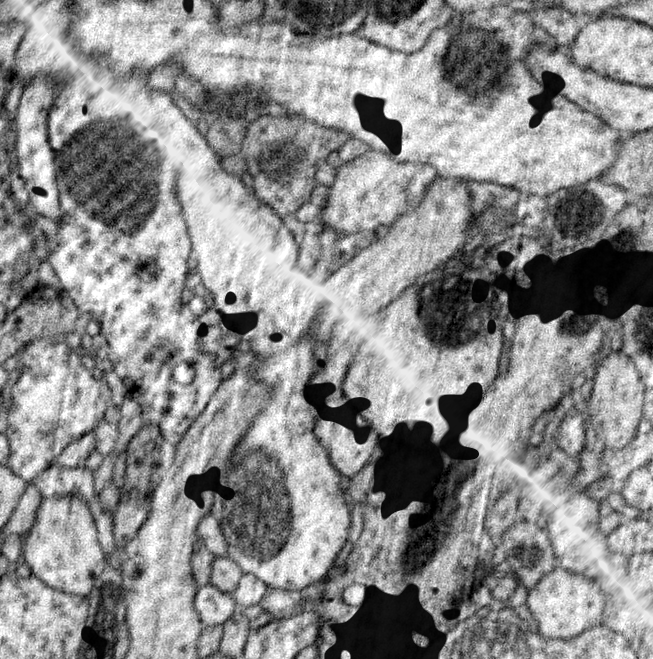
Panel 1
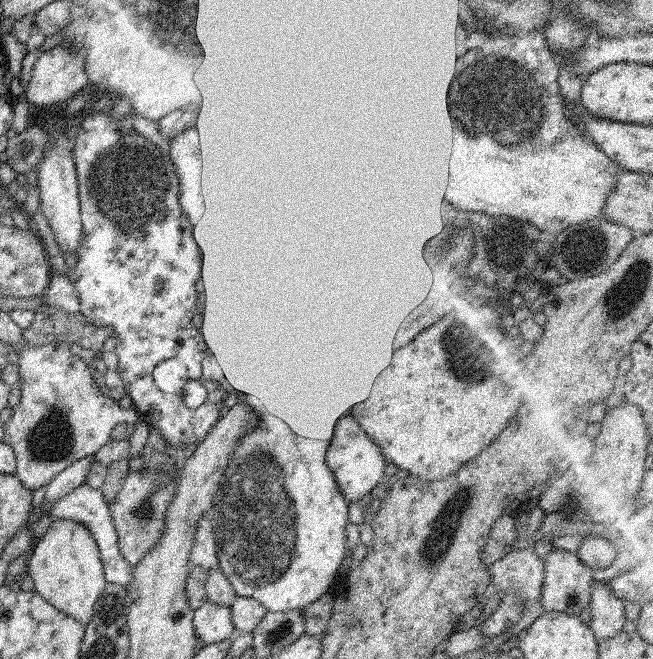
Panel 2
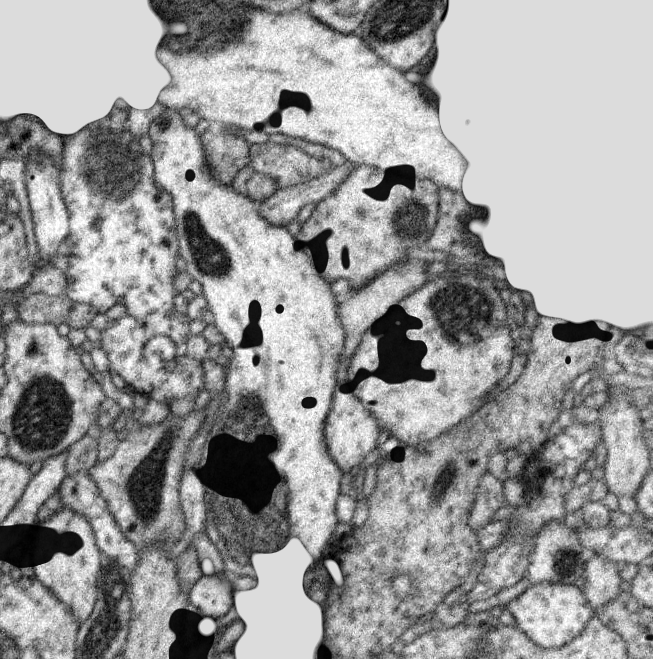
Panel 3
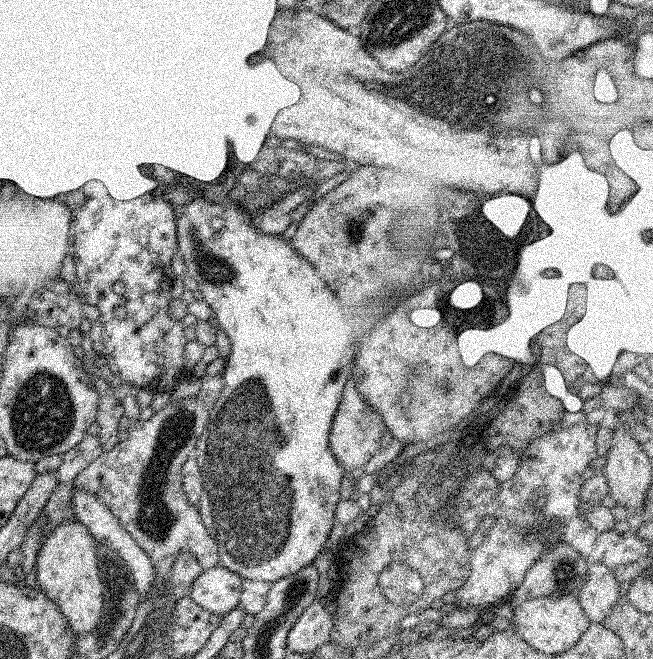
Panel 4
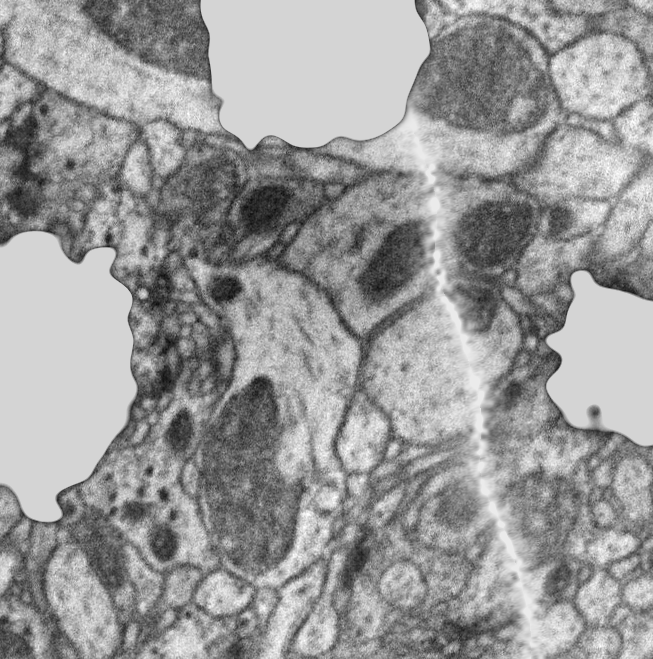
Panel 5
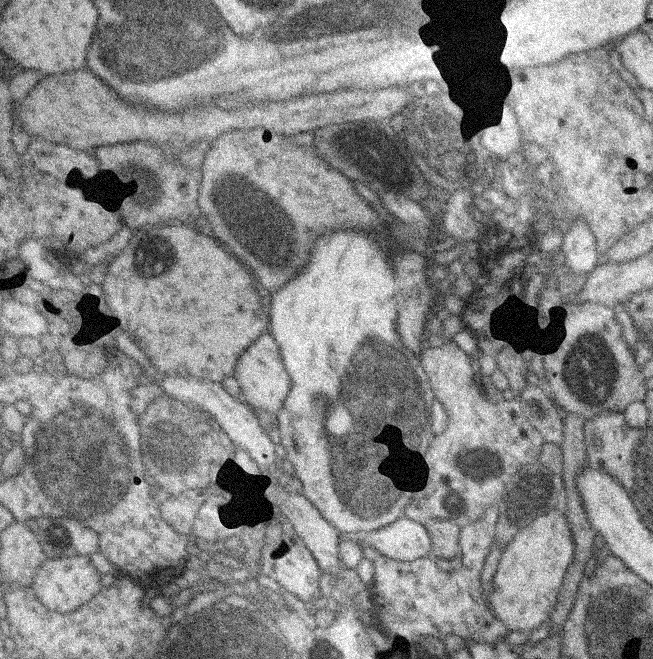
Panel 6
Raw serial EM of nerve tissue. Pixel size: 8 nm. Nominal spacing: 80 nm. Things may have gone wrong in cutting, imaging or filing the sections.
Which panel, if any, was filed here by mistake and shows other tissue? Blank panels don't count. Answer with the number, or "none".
none

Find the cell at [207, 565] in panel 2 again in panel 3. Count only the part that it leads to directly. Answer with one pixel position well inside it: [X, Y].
[192, 488]

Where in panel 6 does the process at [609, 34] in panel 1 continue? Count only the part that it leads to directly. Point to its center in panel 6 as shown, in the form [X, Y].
[47, 26]

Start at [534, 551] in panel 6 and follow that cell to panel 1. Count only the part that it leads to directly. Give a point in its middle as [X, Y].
[63, 548]

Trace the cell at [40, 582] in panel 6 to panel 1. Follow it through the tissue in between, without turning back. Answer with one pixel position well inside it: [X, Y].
[565, 605]

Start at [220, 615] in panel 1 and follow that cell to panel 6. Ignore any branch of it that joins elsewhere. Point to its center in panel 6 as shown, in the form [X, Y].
[404, 540]

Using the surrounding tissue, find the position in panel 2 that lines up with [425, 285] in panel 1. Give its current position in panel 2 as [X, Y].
[448, 322]

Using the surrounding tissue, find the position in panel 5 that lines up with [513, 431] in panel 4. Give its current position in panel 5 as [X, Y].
[509, 425]

